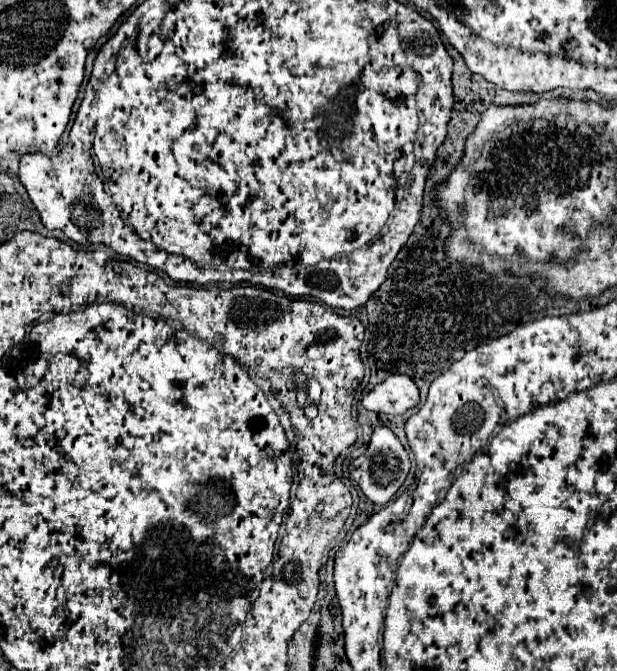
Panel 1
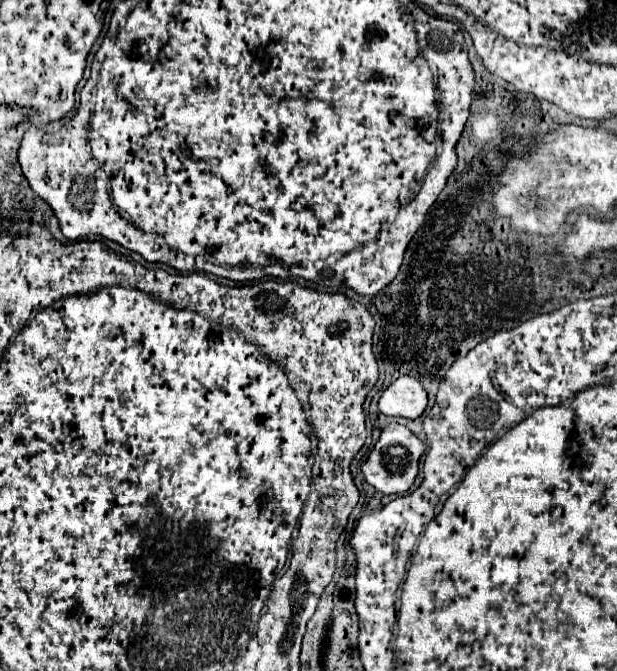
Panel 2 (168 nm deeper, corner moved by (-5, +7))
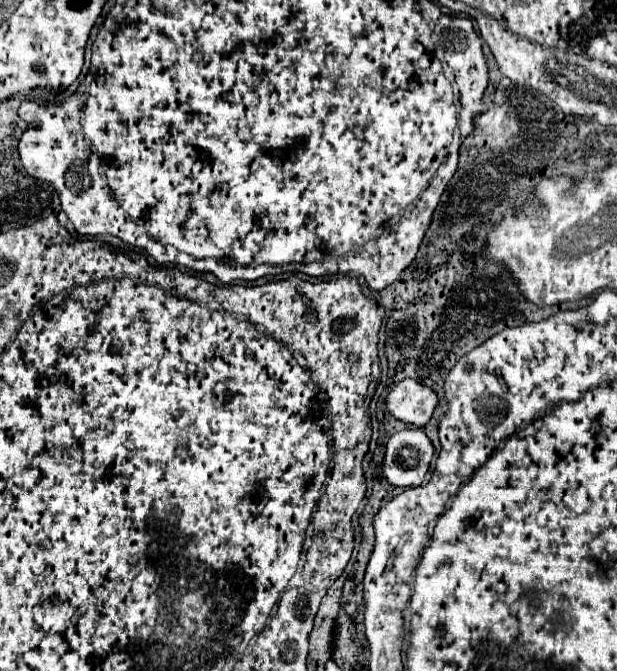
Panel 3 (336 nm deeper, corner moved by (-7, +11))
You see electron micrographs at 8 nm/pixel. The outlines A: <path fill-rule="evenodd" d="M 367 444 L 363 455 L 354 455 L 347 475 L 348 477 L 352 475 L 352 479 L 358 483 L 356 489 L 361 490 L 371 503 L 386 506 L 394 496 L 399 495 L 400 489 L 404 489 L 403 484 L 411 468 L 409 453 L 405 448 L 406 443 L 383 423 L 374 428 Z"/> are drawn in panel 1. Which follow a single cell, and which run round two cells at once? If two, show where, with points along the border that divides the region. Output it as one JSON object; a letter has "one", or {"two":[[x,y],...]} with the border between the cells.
{"A":"one"}

